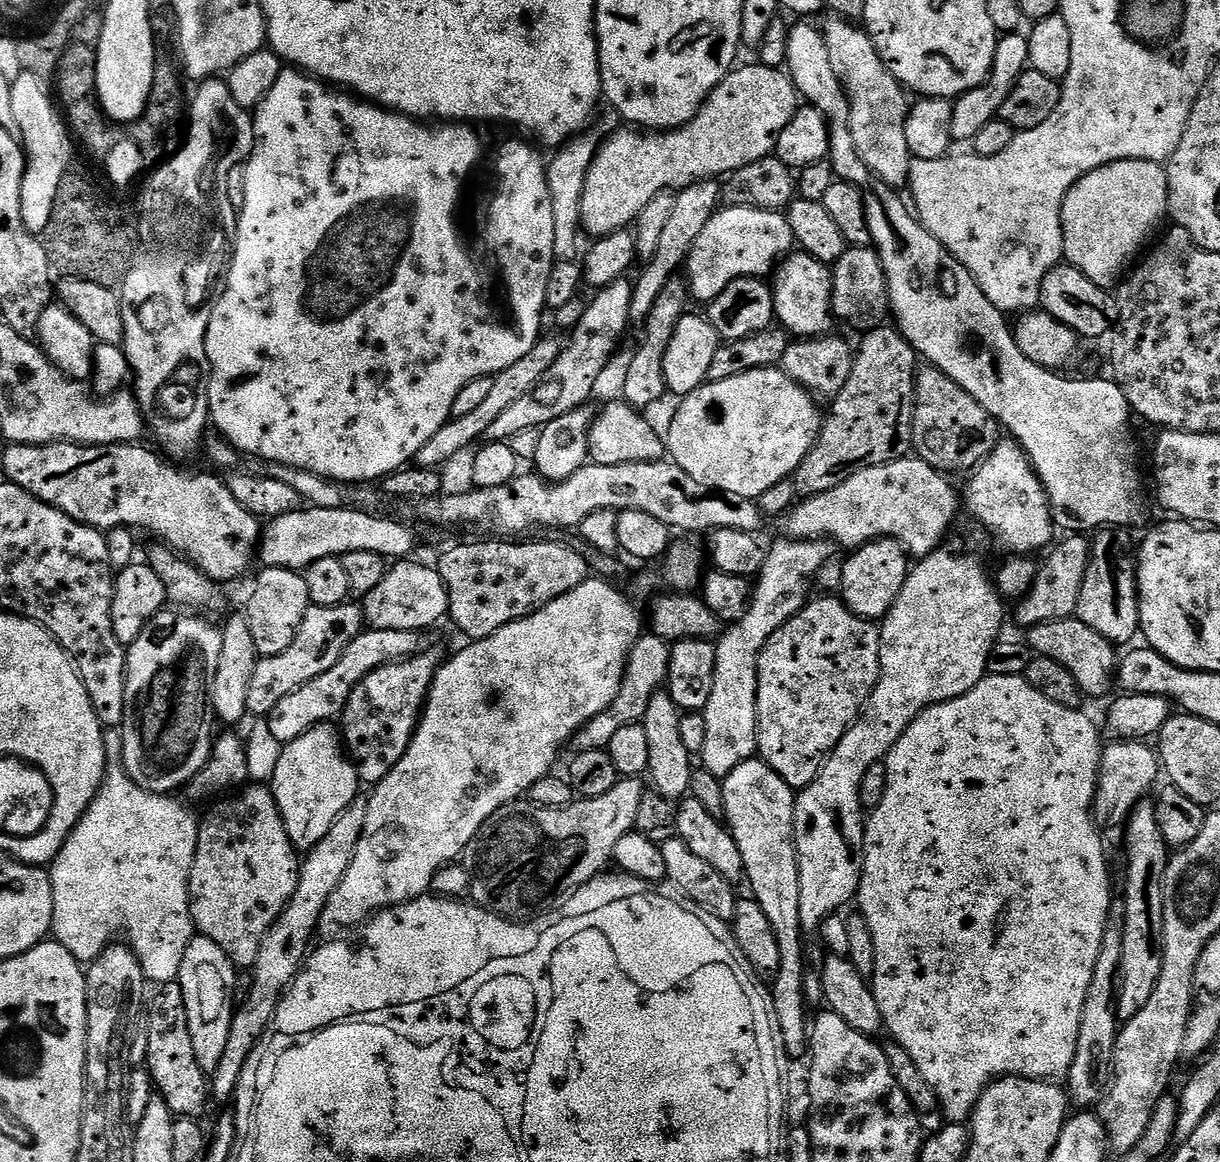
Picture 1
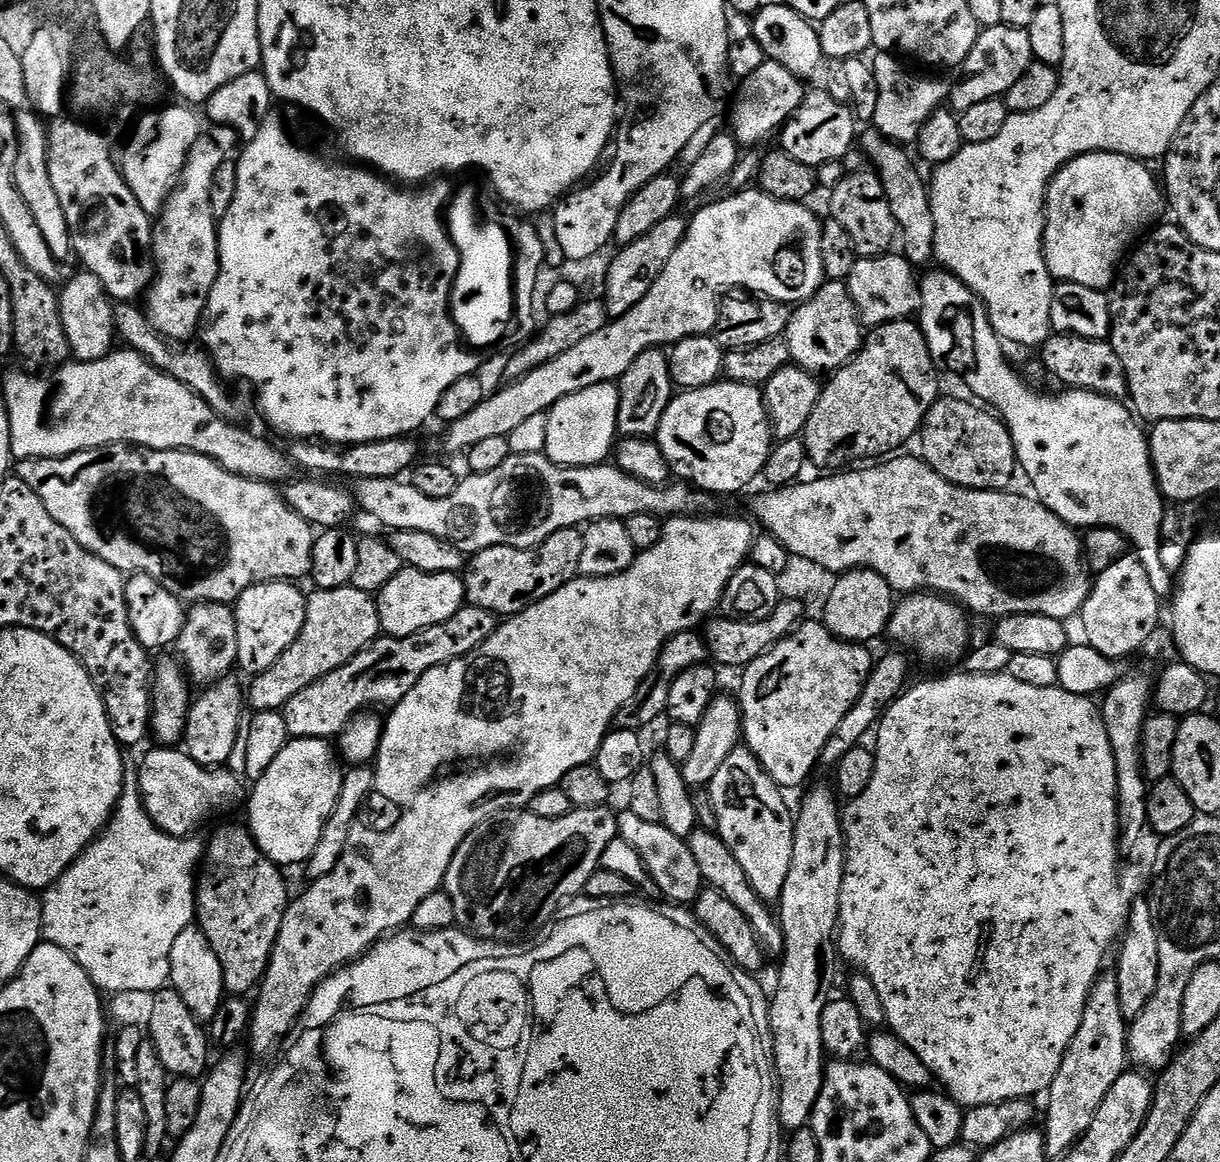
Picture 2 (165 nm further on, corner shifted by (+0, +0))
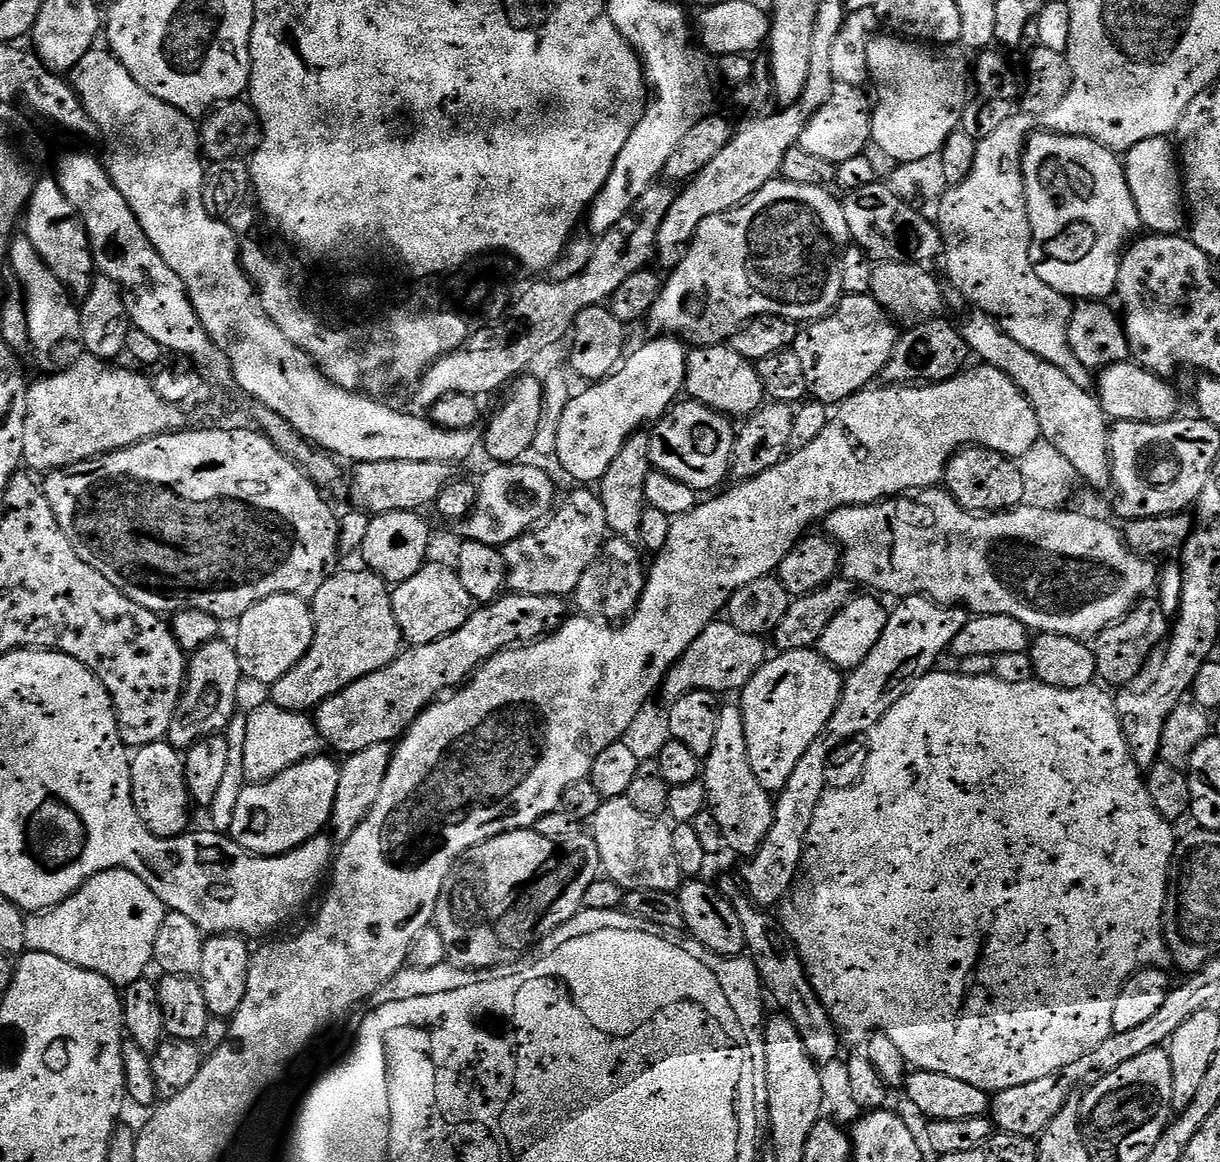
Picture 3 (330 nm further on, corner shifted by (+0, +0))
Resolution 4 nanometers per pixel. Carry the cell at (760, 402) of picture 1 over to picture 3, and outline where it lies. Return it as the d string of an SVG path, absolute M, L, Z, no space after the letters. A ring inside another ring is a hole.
M688 398L673 404L665 416L655 421L650 432L650 462L653 469L670 474L670 478L678 478L678 482L686 482L686 486L698 494L719 489L719 484L724 479L727 481L732 471L732 451L737 434L732 424L733 421L724 413L707 408L697 400Z

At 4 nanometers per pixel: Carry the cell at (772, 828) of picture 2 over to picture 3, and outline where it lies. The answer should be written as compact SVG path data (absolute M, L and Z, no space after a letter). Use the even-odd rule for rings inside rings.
M725 703L721 707L714 750L710 750L702 764L702 787L708 792L708 808L714 818L718 818L718 826L722 826L725 845L729 849L733 848L743 858L753 856L770 834L774 800L762 786L762 782L754 778L754 770L750 770L744 713L735 703Z

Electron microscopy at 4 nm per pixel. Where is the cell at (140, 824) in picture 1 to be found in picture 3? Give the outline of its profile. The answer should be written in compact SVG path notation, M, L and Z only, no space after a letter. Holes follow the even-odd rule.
M121 868L106 870L102 874L94 874L94 878L87 880L74 895L58 906L29 915L24 922L24 947L30 952L54 954L54 958L62 958L62 962L70 962L79 968L102 974L102 978L106 978L111 984L127 986L145 979L147 972L144 971L153 967L154 942L158 939L158 930L162 930L168 913L162 898L158 898L158 894L154 894L154 890L150 890L150 886L146 886L146 882L138 878L138 874Z

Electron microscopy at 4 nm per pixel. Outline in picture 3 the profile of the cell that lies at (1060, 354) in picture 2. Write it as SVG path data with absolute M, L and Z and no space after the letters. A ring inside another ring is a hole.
M1125 362L1099 369L1094 380L1094 392L1109 421L1133 420L1157 424L1177 419L1179 413L1176 411L1180 408L1180 396L1168 383L1165 377L1146 370L1141 364Z

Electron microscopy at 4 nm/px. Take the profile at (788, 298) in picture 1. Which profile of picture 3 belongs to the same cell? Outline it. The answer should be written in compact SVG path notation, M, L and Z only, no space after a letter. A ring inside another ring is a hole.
M841 295L840 303L827 316L805 323L796 333L794 351L802 361L802 367L806 369L806 382L811 399L821 400L829 406L839 406L856 392L863 392L875 381L872 380L875 376L879 377L883 373L886 362L890 362L892 352L896 349L897 339L896 321L872 295Z

